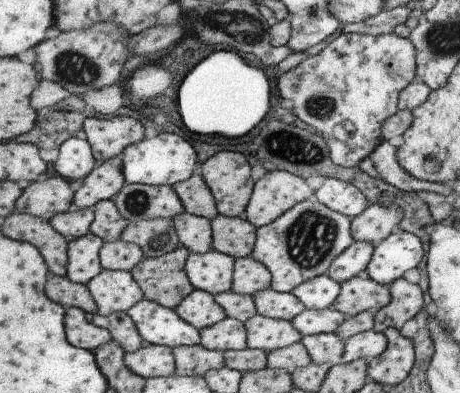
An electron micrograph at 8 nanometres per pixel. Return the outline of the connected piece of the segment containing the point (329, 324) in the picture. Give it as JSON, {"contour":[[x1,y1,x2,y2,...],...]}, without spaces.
{"contour":[[334,307,327,309,304,309,292,320,293,325,302,333,302,336,317,335,320,333,335,333,343,322,346,322,347,314]]}

